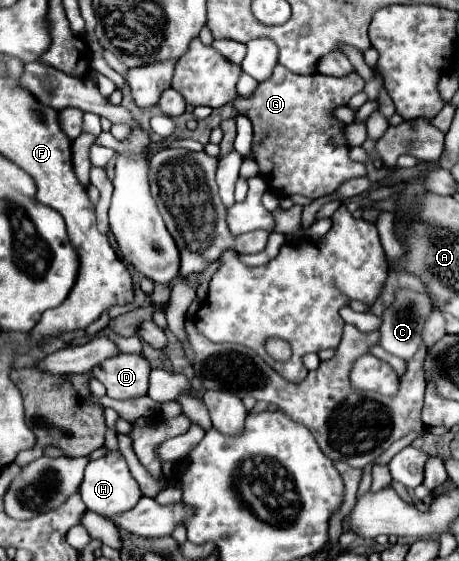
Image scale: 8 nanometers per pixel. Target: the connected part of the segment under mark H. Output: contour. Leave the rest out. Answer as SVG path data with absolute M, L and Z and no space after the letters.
M109 451L103 459L87 463L85 477L83 477L83 483L79 487L79 493L81 493L85 507L89 511L103 515L103 517L121 515L129 509L133 509L137 505L137 501L141 499L141 489L137 485L137 481L131 477L129 467L127 467L127 463L125 463L125 459L119 451Z

